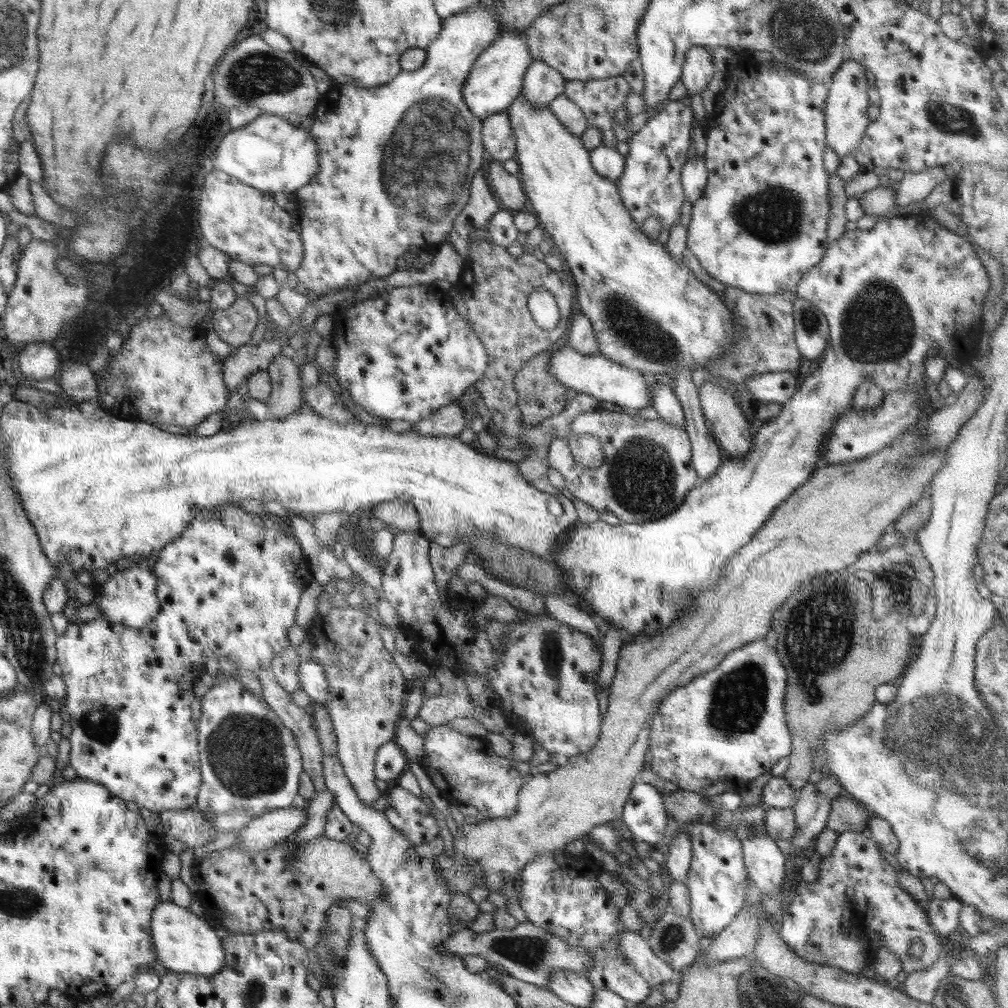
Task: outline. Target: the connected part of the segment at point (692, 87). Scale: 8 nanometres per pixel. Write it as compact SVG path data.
M693 46L686 51L681 66L680 81L686 86L686 99L707 90L716 68L712 65L712 55L703 46Z

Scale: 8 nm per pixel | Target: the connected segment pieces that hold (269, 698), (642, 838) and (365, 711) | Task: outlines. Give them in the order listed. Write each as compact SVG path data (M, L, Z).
M270 668L262 669L258 671L258 674L260 676L259 680L262 686L263 699L268 703L268 707L282 720L284 727L290 729L290 731L294 733L294 737L296 737L298 747L300 747L300 753L302 753L302 766L311 779L315 789L314 797L317 792L325 788L325 779L323 776L322 750L319 738L313 728L312 714L309 709L297 706L294 701L292 701L291 693L286 692L286 690L276 682L274 673Z
M640 779L636 780L623 807L621 819L636 842L659 846L666 832L668 809L658 787Z
M324 588L318 599L318 614L314 618L308 631L308 641L312 643L312 656L310 660L318 663L328 679L330 698L324 702L328 717L332 720L334 733L336 733L337 757L343 772L350 782L358 799L369 809L382 795L375 784L375 756L378 748L394 740L397 723L403 716L401 705L404 694L404 677L398 665L394 663L392 654L384 647L380 637L380 623L370 616L369 608L364 606L333 607L333 598L325 592Z

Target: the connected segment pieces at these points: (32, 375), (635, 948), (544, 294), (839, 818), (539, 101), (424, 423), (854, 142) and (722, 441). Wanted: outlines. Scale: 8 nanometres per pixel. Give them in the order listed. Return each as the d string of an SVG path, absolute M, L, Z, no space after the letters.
M44 341L28 343L22 350L16 352L15 360L22 377L28 380L44 380L57 372L60 353L52 350L52 344Z
M624 930L618 938L618 949L624 959L636 967L636 971L648 981L651 987L658 987L662 982L681 982L681 972L677 972L668 963L654 955L654 951L638 931Z
M544 286L536 288L527 299L527 308L535 324L543 330L554 330L561 320L556 298Z
M847 795L831 801L831 810L826 828L836 833L860 832L868 827L868 821L872 815L861 803Z
M542 60L530 63L521 94L536 107L550 106L556 96L564 93L567 80Z
M450 403L438 409L433 415L413 424L410 433L417 436L458 436L465 428L463 408L456 403Z
M848 59L844 61L836 74L832 77L832 86L828 90L828 98L825 112L825 144L838 153L838 158L852 154L852 151L858 147L862 135L864 135L866 127L871 123L868 119L867 110L871 105L869 102L868 78L866 77L866 67Z
M708 378L699 388L702 412L714 427L713 436L718 446L729 452L732 458L748 456L754 447L748 417L741 411L732 393Z

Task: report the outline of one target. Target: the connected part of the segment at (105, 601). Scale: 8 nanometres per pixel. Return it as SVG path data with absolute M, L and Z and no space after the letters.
M134 563L126 570L120 570L114 576L110 576L104 585L96 586L93 602L100 608L102 619L131 629L142 628L154 620L160 612L156 586L158 586L158 580L155 573L146 565Z

